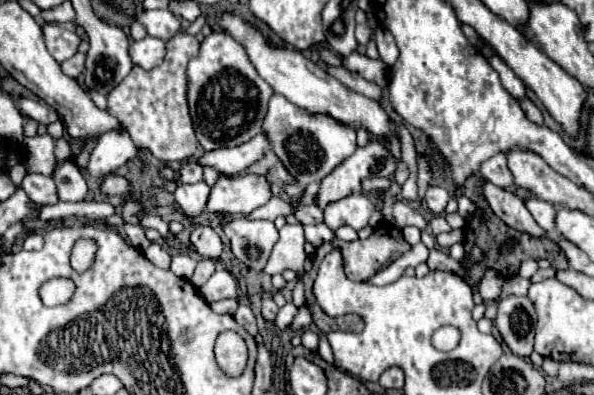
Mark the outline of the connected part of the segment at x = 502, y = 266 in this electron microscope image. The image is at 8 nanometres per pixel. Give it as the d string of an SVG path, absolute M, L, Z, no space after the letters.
M473 176L467 178L465 186L463 186L461 190L457 190L455 194L457 194L457 196L465 194L469 200L473 200L473 202L477 204L475 216L473 216L473 218L467 222L467 226L463 228L463 232L465 232L465 242L463 242L463 244L465 244L465 252L469 254L469 250L471 250L473 246L479 246L479 248L483 250L483 256L485 256L485 260L483 260L481 264L469 264L469 262L465 264L467 282L469 282L471 286L475 286L475 282L481 278L483 268L489 268L489 266L495 268L503 278L513 278L513 276L517 274L517 270L519 270L519 264L521 264L523 260L527 260L527 258L535 258L535 260L547 258L555 270L567 270L567 268L569 268L567 258L561 256L561 248L559 248L551 238L535 238L535 236L531 236L531 234L519 232L519 230L507 226L503 220L499 220L499 218L491 212L487 200L483 198L483 192L481 192L481 186L479 186L479 178L473 178Z

